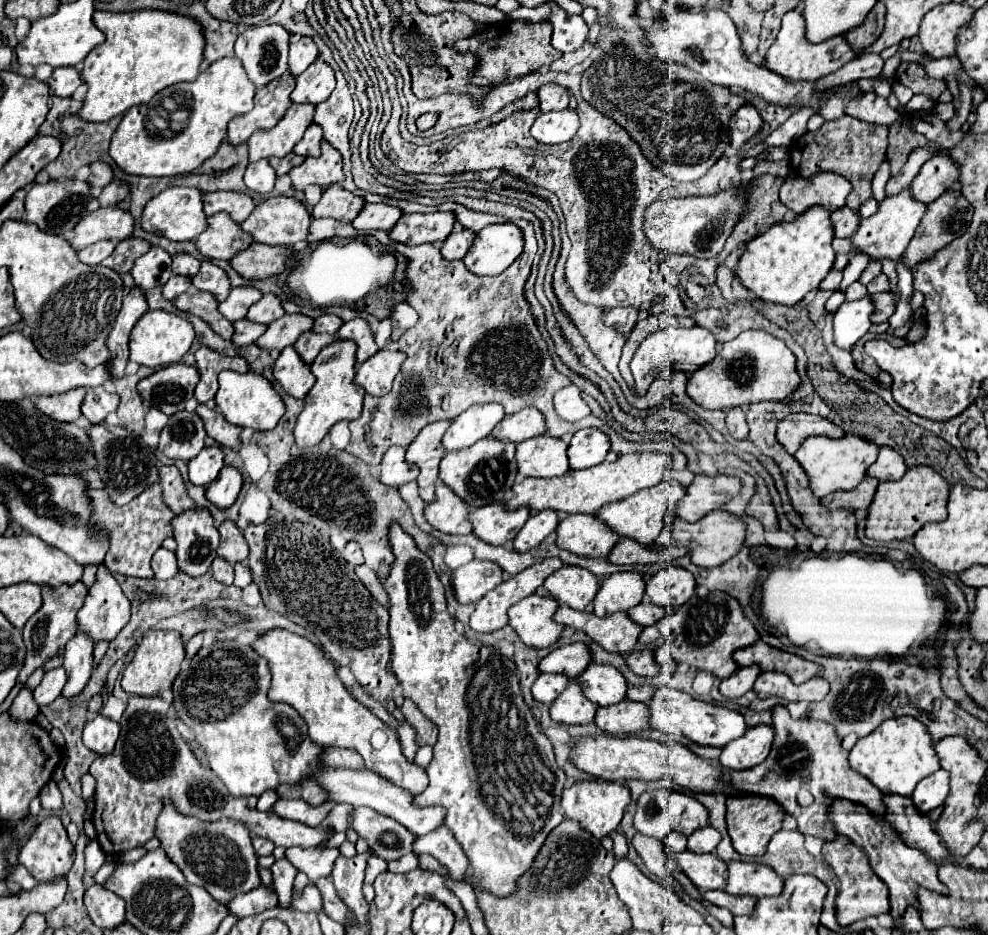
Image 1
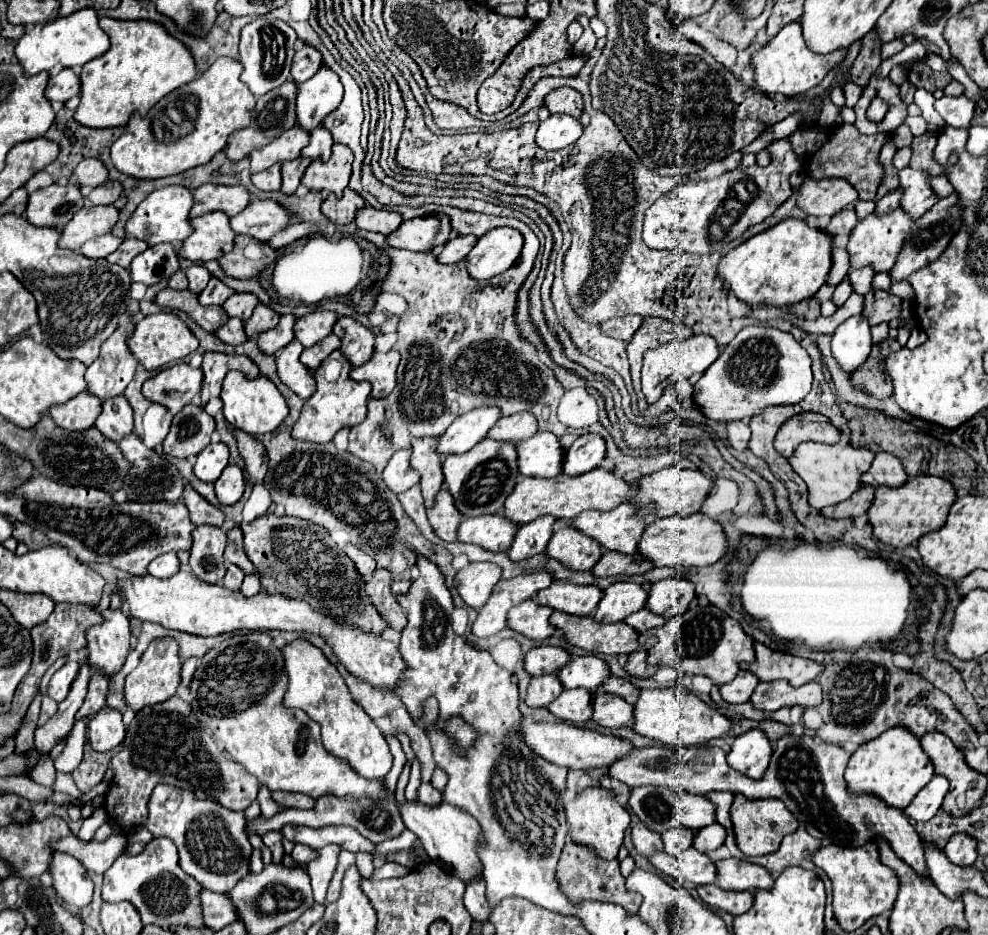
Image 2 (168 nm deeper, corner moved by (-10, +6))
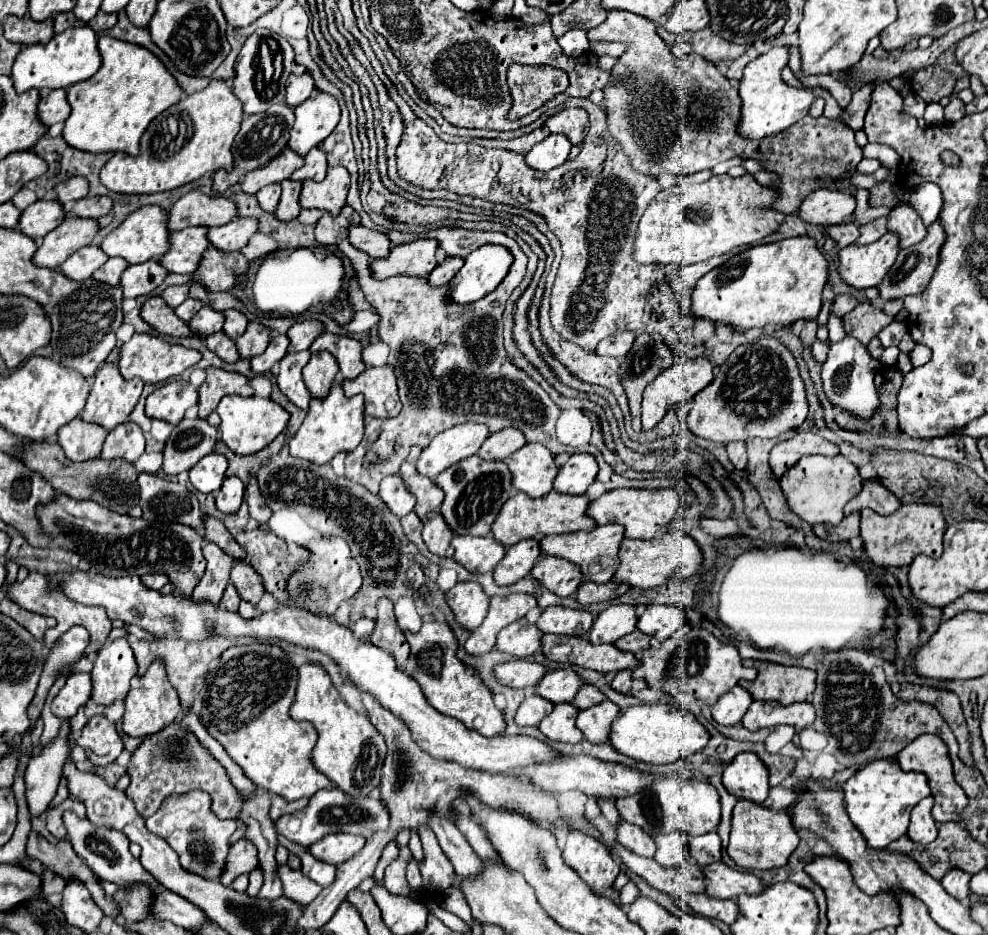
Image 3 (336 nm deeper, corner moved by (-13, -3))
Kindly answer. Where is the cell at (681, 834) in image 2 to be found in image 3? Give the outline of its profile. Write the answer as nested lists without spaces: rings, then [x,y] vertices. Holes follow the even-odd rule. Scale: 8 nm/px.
[[[672,832],[656,836],[656,856],[654,860],[664,868],[676,868],[686,862],[688,858],[688,834],[684,832]]]

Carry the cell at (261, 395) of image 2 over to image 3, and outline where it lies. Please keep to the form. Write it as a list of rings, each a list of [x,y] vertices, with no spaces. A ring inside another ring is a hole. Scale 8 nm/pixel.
[[[224,396],[216,408],[222,418],[220,424],[220,438],[222,442],[234,450],[236,454],[254,454],[268,446],[288,424],[288,412],[270,398],[258,396]]]

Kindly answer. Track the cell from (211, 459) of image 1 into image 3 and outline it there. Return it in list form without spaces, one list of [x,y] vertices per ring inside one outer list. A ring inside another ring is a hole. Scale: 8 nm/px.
[[[218,452],[206,454],[190,470],[190,482],[198,492],[204,492],[204,494],[216,492],[222,486],[226,468],[228,468],[228,460],[222,454],[218,454]]]

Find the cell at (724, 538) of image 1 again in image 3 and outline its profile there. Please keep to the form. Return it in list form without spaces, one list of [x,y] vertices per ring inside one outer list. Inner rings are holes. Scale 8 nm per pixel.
[[[672,530],[668,534],[660,534],[660,538],[650,538],[650,540],[632,540],[632,538],[624,538],[622,548],[620,548],[620,568],[614,574],[614,582],[628,582],[630,586],[636,588],[654,588],[654,586],[662,586],[668,582],[668,578],[684,566],[684,576],[696,576],[696,572],[702,568],[704,562],[704,552],[700,548],[700,544],[678,532]]]

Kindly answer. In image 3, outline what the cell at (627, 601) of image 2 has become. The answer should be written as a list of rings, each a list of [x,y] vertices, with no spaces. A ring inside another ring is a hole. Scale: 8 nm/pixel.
[[[616,604],[608,606],[604,612],[598,614],[588,640],[594,644],[616,642],[624,634],[630,634],[638,624],[636,606],[632,604]]]

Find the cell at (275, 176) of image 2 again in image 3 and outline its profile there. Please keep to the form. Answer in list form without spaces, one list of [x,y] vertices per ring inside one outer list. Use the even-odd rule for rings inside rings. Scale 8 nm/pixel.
[[[268,184],[262,190],[258,190],[256,198],[258,198],[260,208],[266,212],[274,212],[278,206],[278,200],[280,200],[280,192],[282,192],[280,184]]]

